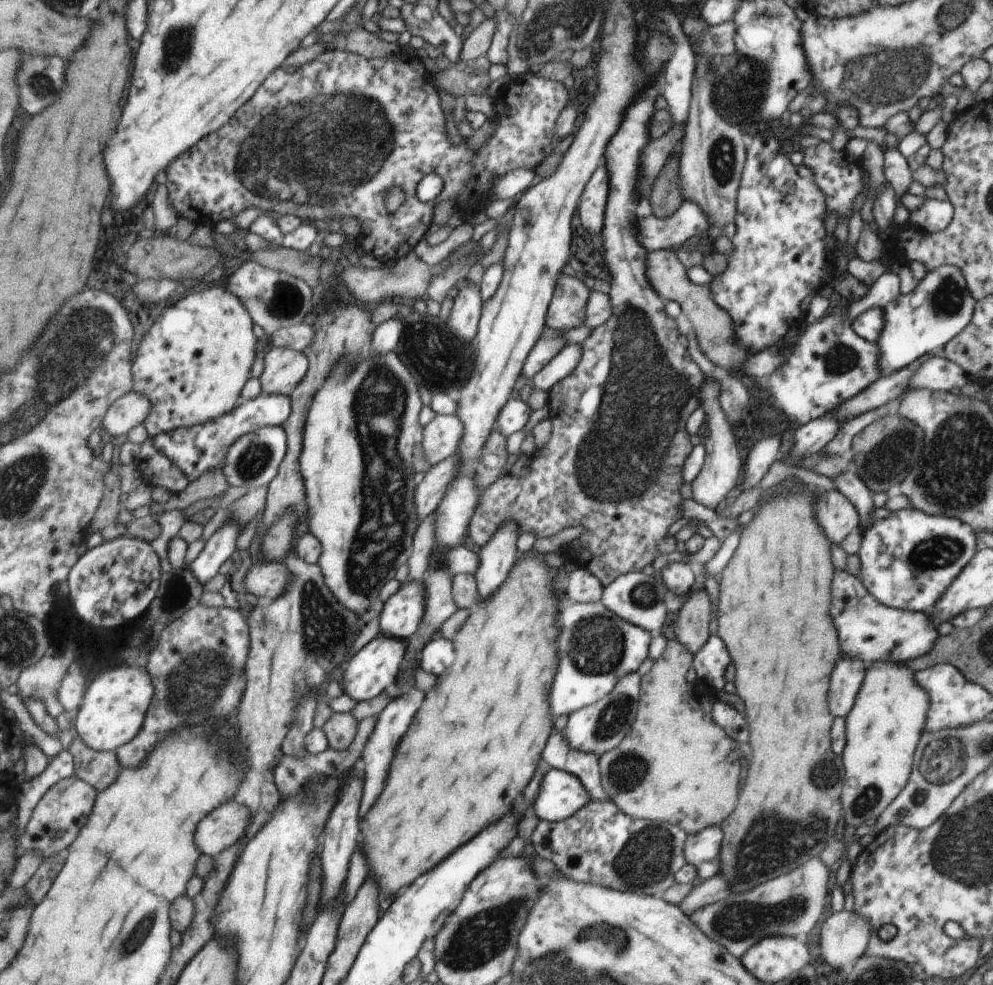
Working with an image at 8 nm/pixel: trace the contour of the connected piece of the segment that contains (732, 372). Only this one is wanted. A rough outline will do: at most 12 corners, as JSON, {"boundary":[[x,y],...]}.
{"boundary":[[671,250],[647,254],[648,281],[677,302],[699,349],[739,374],[750,356],[707,286],[689,282]]}

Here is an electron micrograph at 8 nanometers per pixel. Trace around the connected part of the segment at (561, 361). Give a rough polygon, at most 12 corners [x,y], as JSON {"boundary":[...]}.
{"boundary":[[567,344],[535,376],[535,391],[549,390],[566,378],[581,356],[578,344]]}

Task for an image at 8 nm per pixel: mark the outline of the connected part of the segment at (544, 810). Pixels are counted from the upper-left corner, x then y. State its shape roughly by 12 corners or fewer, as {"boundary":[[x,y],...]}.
{"boundary":[[549,768],[533,810],[557,823],[576,814],[591,794],[575,776]]}

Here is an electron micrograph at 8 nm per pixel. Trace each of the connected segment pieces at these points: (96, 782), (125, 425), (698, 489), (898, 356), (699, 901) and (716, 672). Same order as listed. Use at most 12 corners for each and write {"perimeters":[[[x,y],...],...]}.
{"perimeters":[[[79,737],[70,750],[76,777],[103,792],[121,770],[117,751],[97,752]],[[135,391],[113,404],[101,424],[111,437],[145,423],[151,400]],[[719,384],[701,390],[707,437],[691,502],[709,508],[737,484],[741,460],[720,408]],[[959,268],[926,272],[880,307],[881,375],[943,348],[971,322]],[[715,874],[693,886],[679,902],[685,912],[730,895],[723,876]],[[711,634],[693,658],[698,683],[723,688],[727,650]]]}

